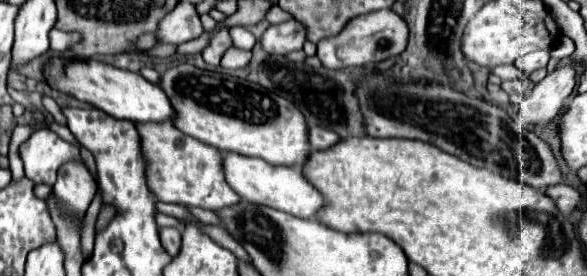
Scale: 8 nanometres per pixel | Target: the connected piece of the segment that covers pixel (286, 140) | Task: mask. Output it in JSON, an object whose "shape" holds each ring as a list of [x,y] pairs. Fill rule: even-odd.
{"shape":[[[179,64],[163,72],[161,88],[167,92],[177,112],[173,124],[199,142],[223,152],[257,156],[269,164],[281,166],[303,166],[311,154],[309,126],[303,112],[293,102],[267,92],[267,88],[259,84],[233,78],[223,72]]]}

